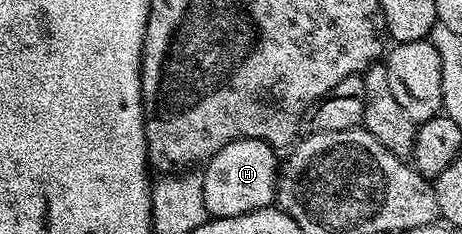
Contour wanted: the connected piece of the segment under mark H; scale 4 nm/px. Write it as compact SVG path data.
M243 138L224 145L203 169L204 202L211 217L229 218L260 210L275 201L279 157L268 142Z

